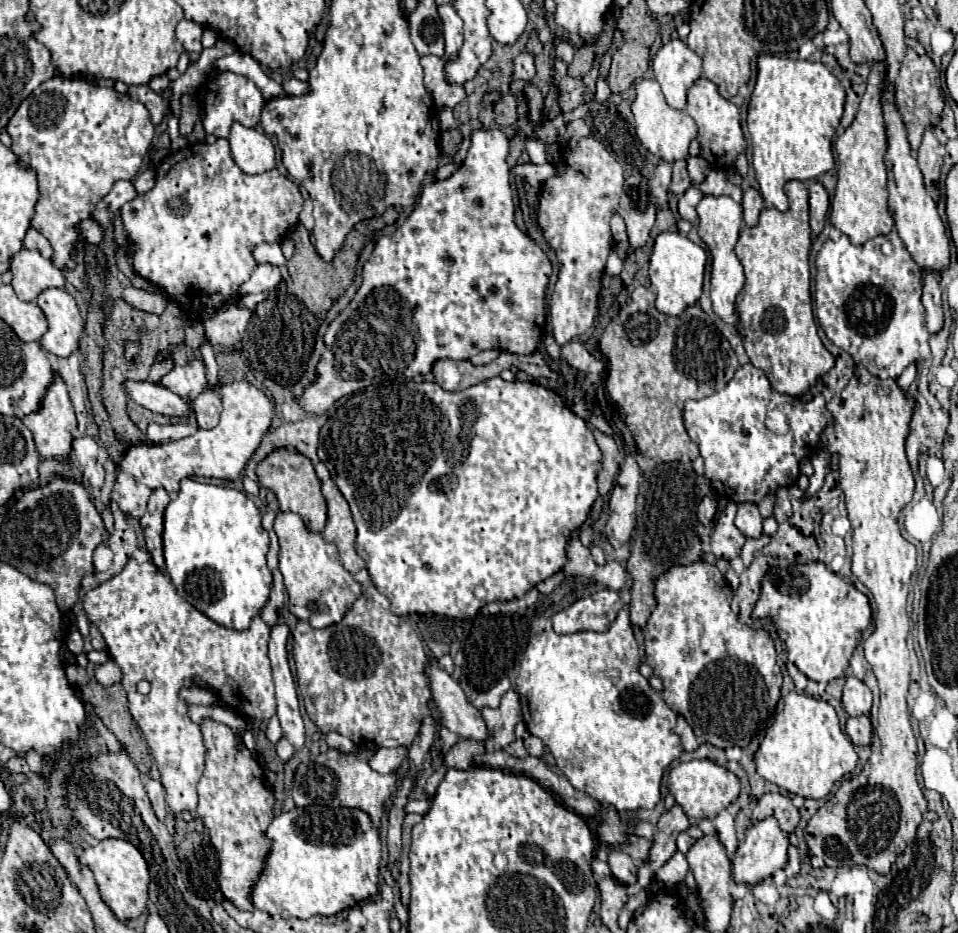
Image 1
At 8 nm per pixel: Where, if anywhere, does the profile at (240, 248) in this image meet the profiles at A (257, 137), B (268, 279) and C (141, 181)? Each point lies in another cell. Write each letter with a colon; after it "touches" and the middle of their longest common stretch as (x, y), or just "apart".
A: touches (239, 166)
B: touches (247, 279)
C: touches (151, 187)

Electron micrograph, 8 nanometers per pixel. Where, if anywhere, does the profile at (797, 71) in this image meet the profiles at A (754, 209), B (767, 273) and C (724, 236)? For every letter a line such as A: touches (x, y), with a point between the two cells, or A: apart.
A: touches (762, 197)
B: touches (786, 196)
C: apart

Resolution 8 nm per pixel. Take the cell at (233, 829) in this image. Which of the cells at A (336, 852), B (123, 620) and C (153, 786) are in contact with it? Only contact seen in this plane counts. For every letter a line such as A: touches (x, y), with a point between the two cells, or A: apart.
A: touches (264, 862)
B: touches (203, 767)
C: apart

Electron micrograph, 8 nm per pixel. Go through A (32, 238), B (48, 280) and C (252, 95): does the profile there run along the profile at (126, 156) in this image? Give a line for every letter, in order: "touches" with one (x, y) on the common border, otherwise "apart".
A: touches (45, 238)
B: touches (55, 265)
C: apart

